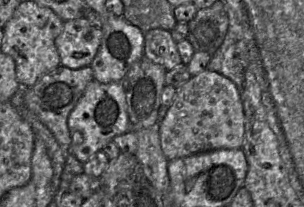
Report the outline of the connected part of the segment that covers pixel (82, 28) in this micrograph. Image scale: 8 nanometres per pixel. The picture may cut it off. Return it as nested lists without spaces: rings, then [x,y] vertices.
[[[85,18],[65,21],[62,32],[55,39],[60,65],[70,69],[89,66],[99,49],[101,38],[101,29]]]

